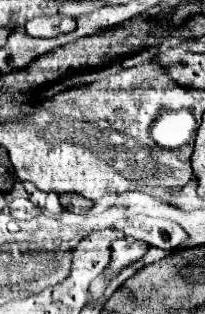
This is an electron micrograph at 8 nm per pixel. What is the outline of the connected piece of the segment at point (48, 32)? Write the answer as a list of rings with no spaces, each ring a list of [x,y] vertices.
[[[36,17],[26,23],[26,31],[32,37],[58,37],[58,35],[74,31],[74,29],[76,29],[76,21],[70,17],[64,17],[64,19]]]

